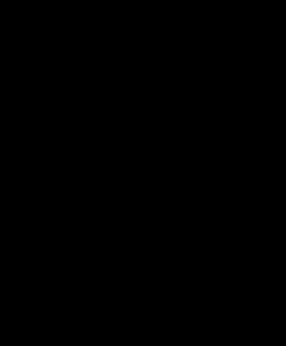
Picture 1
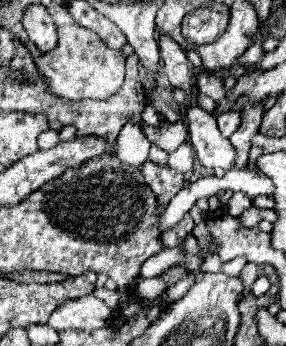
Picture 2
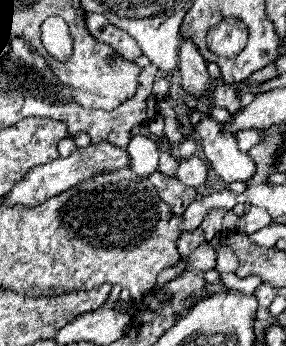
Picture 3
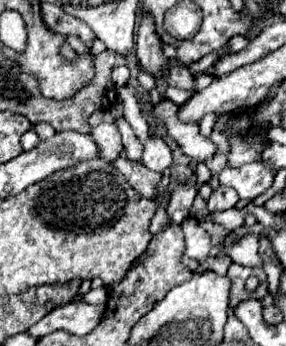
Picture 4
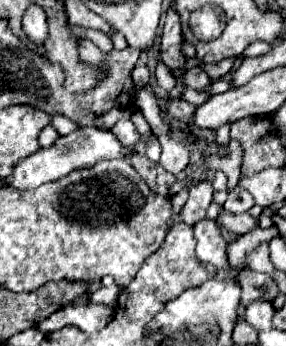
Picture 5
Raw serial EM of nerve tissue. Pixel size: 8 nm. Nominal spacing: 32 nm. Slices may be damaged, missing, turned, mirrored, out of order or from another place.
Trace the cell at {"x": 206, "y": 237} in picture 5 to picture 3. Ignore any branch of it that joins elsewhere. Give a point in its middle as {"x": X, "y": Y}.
{"x": 226, "y": 262}

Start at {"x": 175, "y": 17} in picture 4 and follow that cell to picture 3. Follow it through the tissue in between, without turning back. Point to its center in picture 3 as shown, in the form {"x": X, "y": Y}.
{"x": 227, "y": 39}

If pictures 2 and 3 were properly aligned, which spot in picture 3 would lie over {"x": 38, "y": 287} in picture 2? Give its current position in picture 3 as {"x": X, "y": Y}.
{"x": 48, "y": 301}

